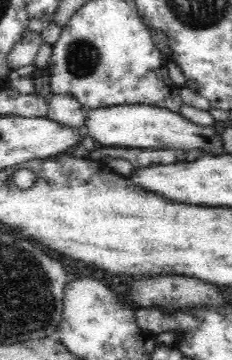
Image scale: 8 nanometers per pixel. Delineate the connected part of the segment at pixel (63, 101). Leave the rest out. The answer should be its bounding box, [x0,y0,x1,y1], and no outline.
[48,96,88,135]

